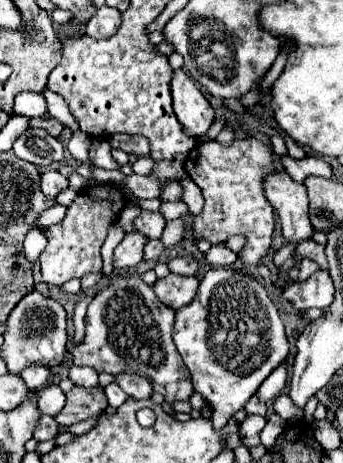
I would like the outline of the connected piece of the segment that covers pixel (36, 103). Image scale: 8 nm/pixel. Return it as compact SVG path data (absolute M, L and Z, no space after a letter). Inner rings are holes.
M21 92L15 100L15 114L27 116L27 118L41 118L47 114L47 102L41 94Z

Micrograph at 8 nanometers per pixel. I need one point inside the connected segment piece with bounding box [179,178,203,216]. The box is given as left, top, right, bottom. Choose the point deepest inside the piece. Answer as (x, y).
(192, 197)

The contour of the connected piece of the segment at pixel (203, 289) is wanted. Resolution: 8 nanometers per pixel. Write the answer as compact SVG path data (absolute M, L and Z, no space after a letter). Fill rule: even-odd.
M215 268L203 276L195 300L189 306L181 308L175 316L173 340L179 354L183 356L185 366L191 372L195 392L199 392L211 408L211 420L215 428L221 428L225 420L229 420L237 410L243 410L249 398L257 394L261 382L289 354L289 342L285 336L283 322L279 318L275 304L267 296L265 286L259 280L233 268ZM245 350L249 352L249 356L241 356L241 352Z

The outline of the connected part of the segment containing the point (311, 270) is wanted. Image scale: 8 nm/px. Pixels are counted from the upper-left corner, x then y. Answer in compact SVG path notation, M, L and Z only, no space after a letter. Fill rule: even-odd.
M303 258L299 262L299 280L307 280L311 274L315 274L319 270L319 264L309 260L309 258Z

